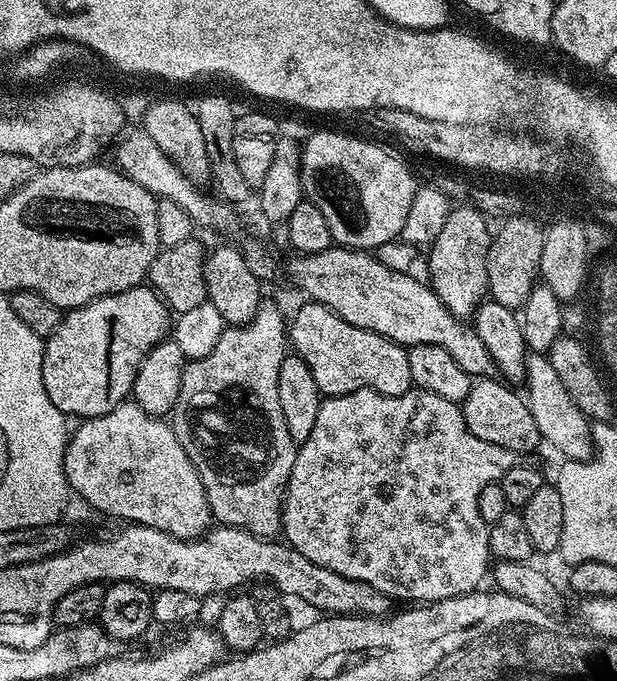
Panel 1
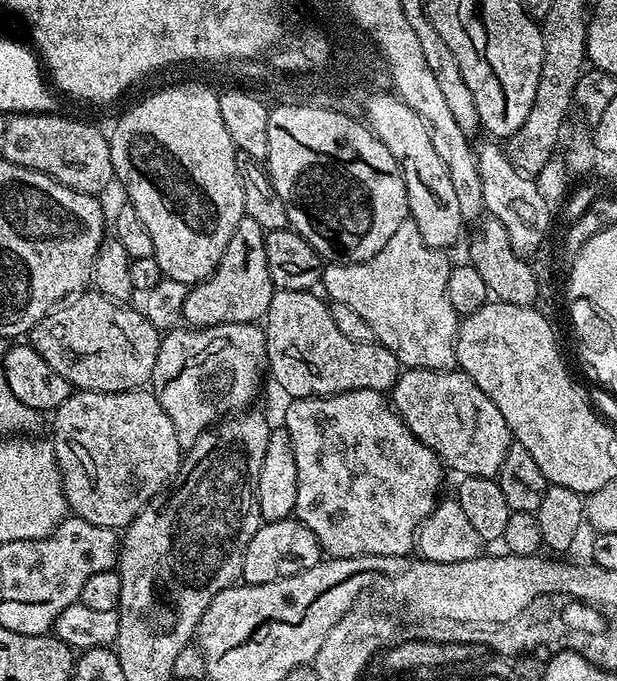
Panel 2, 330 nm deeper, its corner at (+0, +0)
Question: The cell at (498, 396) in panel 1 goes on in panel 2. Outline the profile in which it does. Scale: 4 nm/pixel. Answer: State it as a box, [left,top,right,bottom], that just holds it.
[390,368,514,477]

